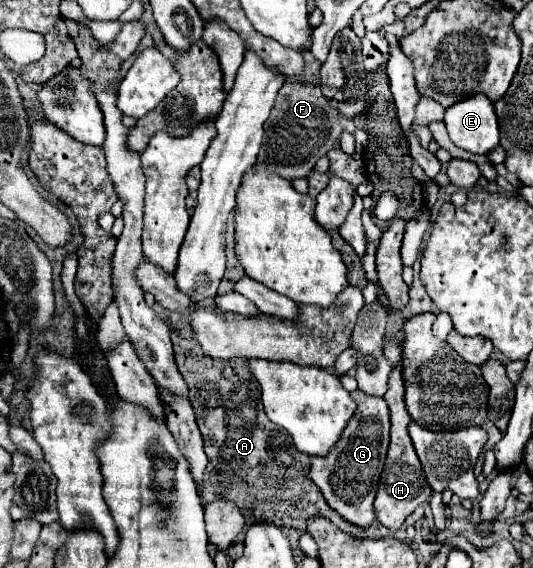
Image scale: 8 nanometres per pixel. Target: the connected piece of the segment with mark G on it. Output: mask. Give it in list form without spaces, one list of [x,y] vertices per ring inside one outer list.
[[[358,389],[350,395],[358,405],[356,413],[352,415],[330,455],[312,459],[310,479],[320,487],[328,505],[336,509],[346,521],[360,527],[368,527],[376,517],[372,503],[390,445],[390,409],[382,397],[370,397]]]

